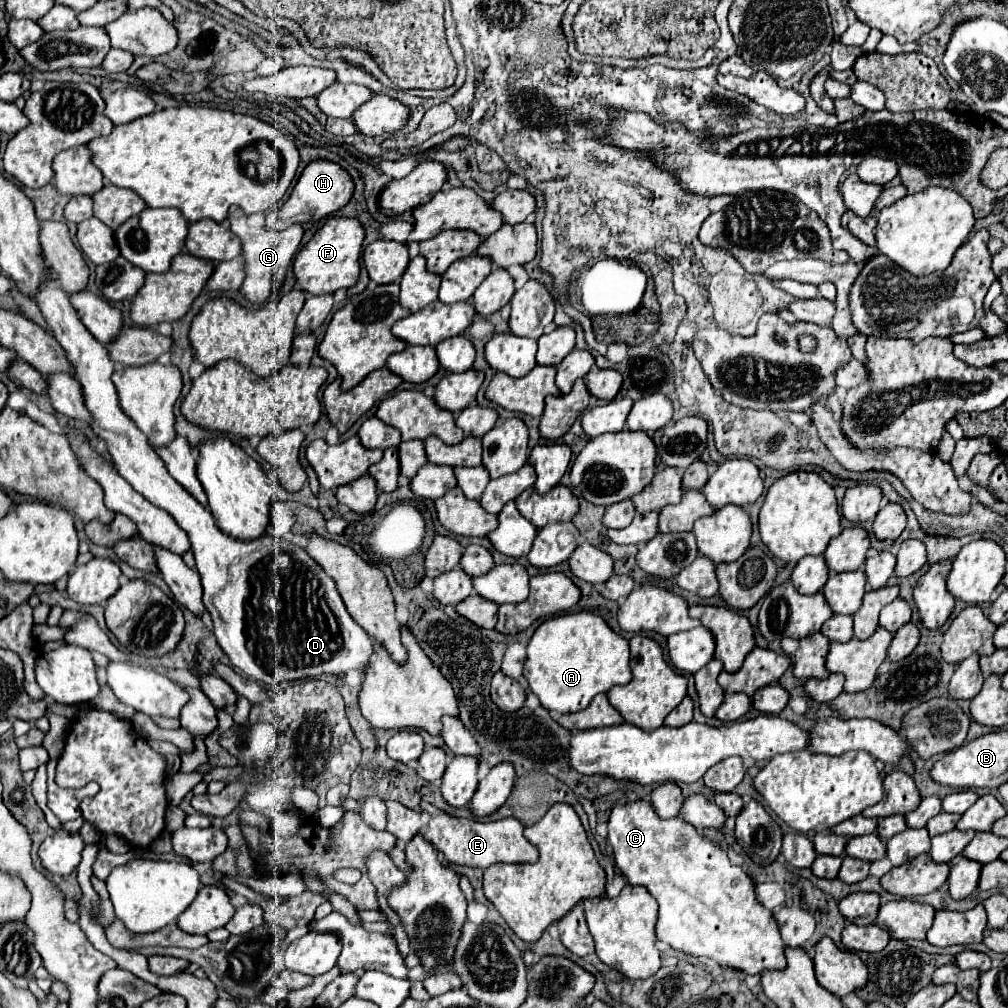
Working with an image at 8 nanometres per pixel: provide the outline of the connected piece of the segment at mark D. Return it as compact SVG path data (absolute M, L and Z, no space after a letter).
M51 270L39 290L37 306L75 366L75 378L81 382L85 404L93 414L93 432L107 440L119 474L149 502L167 510L187 532L197 562L195 568L201 574L203 604L215 622L215 638L231 664L265 686L319 674L343 674L349 668L363 670L373 654L373 644L345 610L335 582L293 542L275 542L269 534L255 540L239 540L221 532L211 512L167 474L165 462L149 446L145 434L121 414L111 382L113 362L109 360L109 350L77 318L69 294L59 286Z

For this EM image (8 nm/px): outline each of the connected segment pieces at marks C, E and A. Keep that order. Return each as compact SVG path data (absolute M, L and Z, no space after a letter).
M647 800L615 804L607 820L607 826L607 840L613 848L615 864L627 876L629 884L645 886L659 902L659 918L655 926L659 940L667 942L671 948L679 952L691 956L707 956L721 966L733 966L753 976L761 974L763 970L785 968L785 942L779 936L773 912L765 910L757 902L753 892L753 880L739 866L731 864L725 850L699 836L697 830L685 820L657 818L655 808Z
M427 802L421 804L421 810L431 814L431 820L423 830L425 840L435 844L453 864L475 866L485 870L493 862L537 862L539 858L539 850L523 836L523 824L517 822L517 818L501 818L485 824L471 818L451 816Z
M577 612L555 616L545 620L529 640L523 676L547 710L559 714L579 712L597 694L607 692L611 686L631 682L629 642L615 634L597 614Z

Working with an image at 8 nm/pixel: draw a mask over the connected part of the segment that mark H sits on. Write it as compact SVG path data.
M317 158L305 166L301 172L291 196L277 212L277 230L283 230L291 224L303 224L309 220L321 220L325 216L335 214L339 208L343 208L353 196L353 180L345 168L341 168L335 162Z

